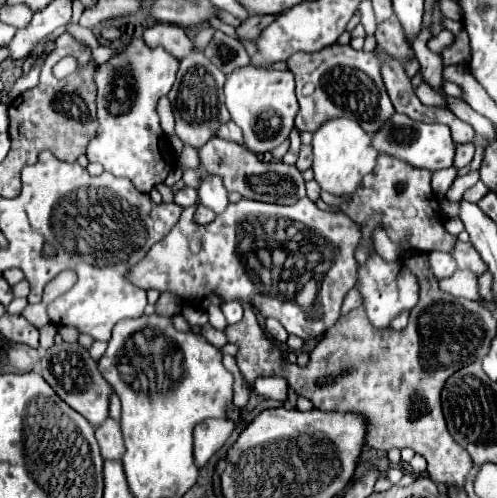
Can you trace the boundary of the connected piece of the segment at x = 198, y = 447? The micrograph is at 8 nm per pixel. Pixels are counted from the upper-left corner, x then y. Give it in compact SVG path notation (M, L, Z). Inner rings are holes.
M207 419L195 427L193 457L199 469L203 469L215 455L215 451L219 451L225 445L231 431L233 431L231 419Z

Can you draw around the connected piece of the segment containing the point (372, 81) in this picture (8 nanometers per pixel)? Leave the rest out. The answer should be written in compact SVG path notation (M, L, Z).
M335 43L317 53L295 53L287 65L297 81L299 113L295 117L295 125L299 131L313 133L327 119L349 117L373 135L395 111L381 81L379 63L373 51L355 51L351 45Z

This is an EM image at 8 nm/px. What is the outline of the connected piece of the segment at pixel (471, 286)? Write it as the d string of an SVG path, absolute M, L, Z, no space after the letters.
M455 271L453 277L441 279L439 285L441 285L441 289L445 289L445 293L449 293L453 297L465 297L471 301L479 299L477 275L473 275L471 271Z

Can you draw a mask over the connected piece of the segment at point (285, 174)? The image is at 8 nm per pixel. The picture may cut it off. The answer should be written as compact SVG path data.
M211 137L205 145L201 145L197 149L197 153L199 153L203 171L209 175L219 175L223 179L227 191L237 191L247 199L257 199L257 201L265 201L265 203L281 203L281 205L293 205L301 197L305 197L305 181L293 165L263 163L249 149L245 149L233 141L219 139L219 137Z

